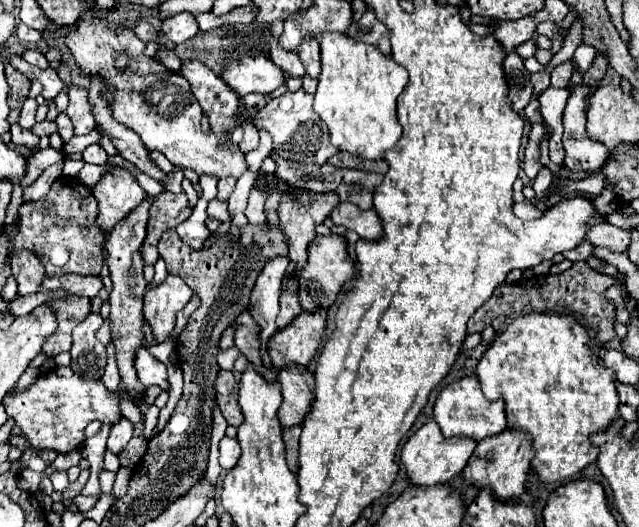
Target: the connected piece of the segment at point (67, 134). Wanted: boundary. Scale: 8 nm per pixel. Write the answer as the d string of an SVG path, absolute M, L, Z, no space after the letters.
M60 112L58 118L56 118L56 124L58 124L60 136L64 138L64 142L68 142L68 140L74 136L74 134L72 134L72 122L70 122L70 118L68 118L64 112Z

